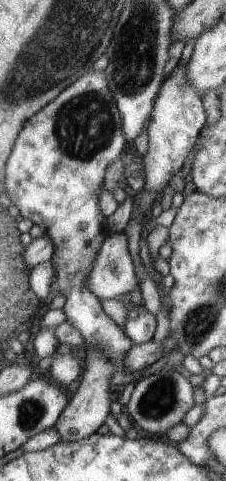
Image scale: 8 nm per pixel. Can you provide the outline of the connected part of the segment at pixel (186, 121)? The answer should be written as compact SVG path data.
M177 63L170 73L163 77L150 111L150 123L146 128L147 153L141 156L141 163L146 169L145 183L143 189L132 196L133 209L135 208L142 218L145 211L151 209L151 205L168 185L169 179L181 169L189 155L187 146L193 145L205 123L205 110L201 98L189 85L185 73L187 73L187 63Z

